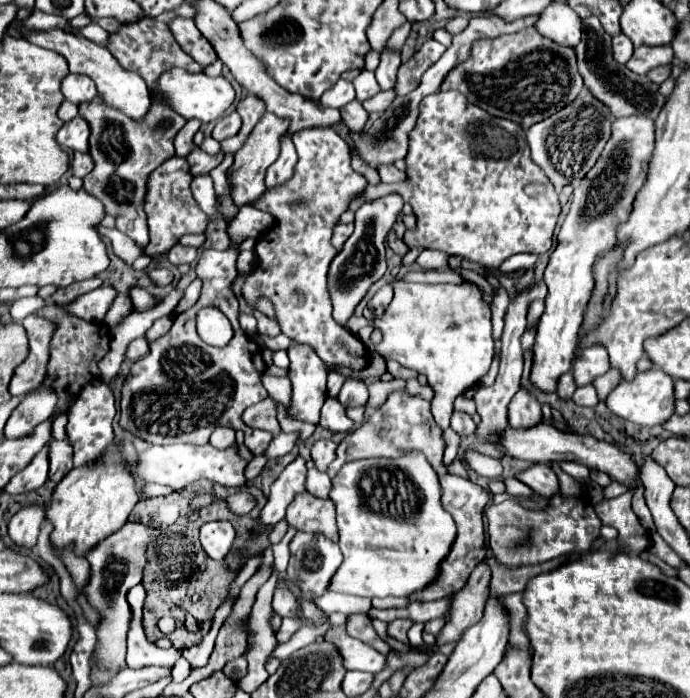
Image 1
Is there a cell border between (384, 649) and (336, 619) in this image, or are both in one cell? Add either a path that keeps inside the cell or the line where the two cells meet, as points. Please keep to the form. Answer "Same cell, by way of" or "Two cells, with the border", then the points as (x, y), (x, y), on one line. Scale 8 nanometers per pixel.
Two cells, with the border (347, 617), (346, 632), (351, 637), (360, 639), (363, 643), (376, 649), (381, 655), (386, 656)

